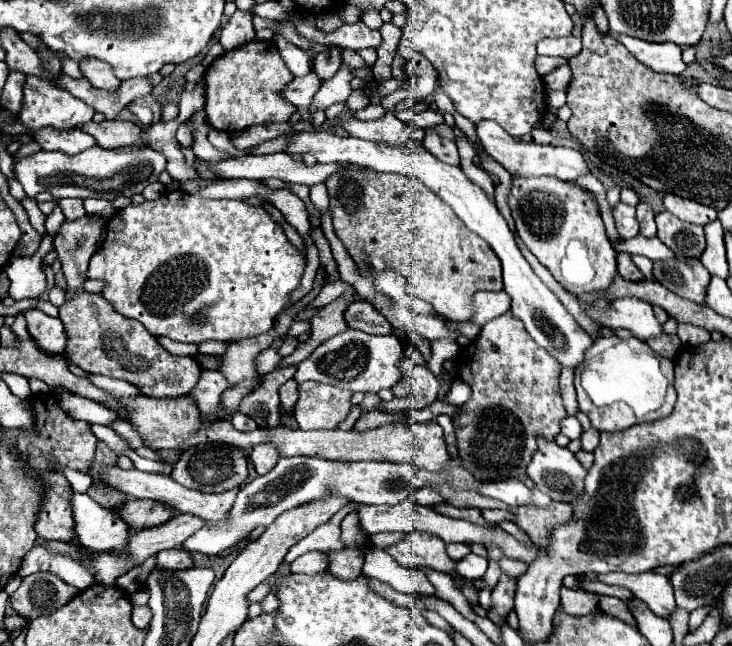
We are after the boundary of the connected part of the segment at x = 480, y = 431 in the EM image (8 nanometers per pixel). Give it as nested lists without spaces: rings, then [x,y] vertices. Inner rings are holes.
[[[504,313],[492,321],[488,321],[480,337],[476,337],[470,345],[460,349],[456,365],[458,379],[464,381],[472,389],[472,397],[456,409],[452,415],[452,423],[456,429],[456,447],[460,453],[462,467],[478,481],[504,481],[508,477],[524,479],[526,477],[526,465],[530,463],[538,437],[546,437],[548,441],[554,441],[554,437],[560,433],[560,421],[568,415],[562,403],[562,397],[558,393],[558,377],[560,377],[560,365],[546,353],[542,347],[534,343],[534,339],[526,333],[522,321],[514,319],[510,313]]]

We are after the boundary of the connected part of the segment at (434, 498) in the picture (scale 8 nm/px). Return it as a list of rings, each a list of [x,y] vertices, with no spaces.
[[[431,487],[420,488],[412,493],[409,498],[422,506],[431,506],[445,502],[438,492]]]

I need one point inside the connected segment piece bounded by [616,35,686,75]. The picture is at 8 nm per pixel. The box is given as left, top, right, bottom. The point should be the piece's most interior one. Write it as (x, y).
(665, 57)

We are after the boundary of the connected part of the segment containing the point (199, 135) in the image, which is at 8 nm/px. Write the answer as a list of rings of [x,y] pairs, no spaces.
[[[198,111],[194,113],[194,135],[192,135],[192,151],[198,159],[210,159],[210,161],[218,161],[218,159],[226,159],[228,155],[226,153],[220,153],[212,147],[212,143],[208,141],[208,131],[210,131],[210,125],[206,123],[206,113],[204,111]]]

